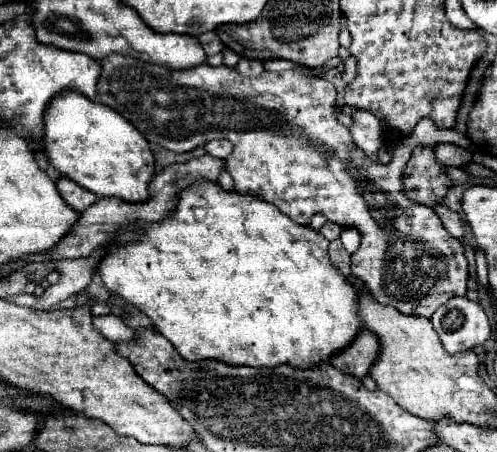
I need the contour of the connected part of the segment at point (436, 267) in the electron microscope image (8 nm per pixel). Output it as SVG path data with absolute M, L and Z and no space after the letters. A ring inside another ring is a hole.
M110 56L106 60L102 60L102 74L100 74L100 80L98 80L98 98L102 104L110 106L112 110L116 110L118 114L122 114L130 124L134 124L134 128L142 130L144 138L148 142L154 142L154 144L160 144L172 152L190 152L194 150L196 146L202 146L206 144L208 140L214 140L214 138L226 138L232 142L234 150L232 154L226 158L226 168L234 181L234 188L238 192L254 192L256 196L264 196L266 202L274 202L274 206L278 206L286 216L290 216L294 222L298 224L304 224L308 226L312 216L314 214L322 214L326 216L328 220L340 224L340 226L350 226L350 228L356 228L362 236L362 244L364 244L364 250L358 250L356 254L352 254L352 274L358 276L366 286L368 290L372 292L372 296L384 304L384 306L392 306L396 310L400 310L402 314L414 314L414 316L424 316L424 318L430 318L438 306L442 306L446 300L454 298L454 296L466 296L468 292L468 262L464 258L464 248L462 248L462 242L456 240L454 236L450 236L450 232L446 232L444 224L438 220L438 216L434 214L434 210L430 206L424 206L424 204L418 204L414 200L410 200L404 192L404 180L402 180L402 172L404 172L404 166L412 154L412 150L416 146L424 146L424 144L440 144L440 142L448 142L448 138L452 136L452 130L442 130L438 128L430 118L422 118L416 126L414 126L414 132L410 132L406 138L400 140L400 148L394 150L392 154L392 160L388 162L388 166L384 164L378 164L378 162L372 162L362 150L356 148L352 136L350 136L350 130L346 126L342 126L336 118L336 88L332 86L332 82L324 80L324 78L310 78L298 70L286 70L286 72L264 72L260 74L258 78L248 78L248 76L240 76L238 72L234 72L234 68L228 68L228 66L198 66L194 70L170 70L170 68L160 68L160 66L146 66L142 64L140 60L134 60L134 58L124 58L124 56Z

